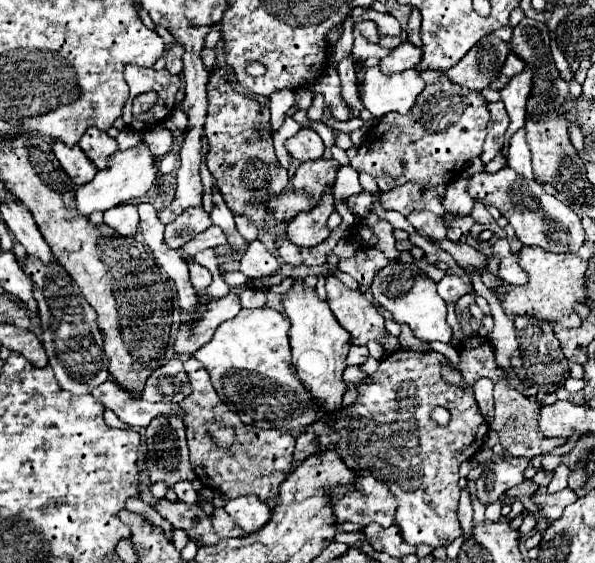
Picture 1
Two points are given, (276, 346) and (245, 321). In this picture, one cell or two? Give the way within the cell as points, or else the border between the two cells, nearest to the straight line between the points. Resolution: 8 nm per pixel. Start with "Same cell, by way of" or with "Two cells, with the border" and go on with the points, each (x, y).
Same cell, by way of (263, 327)

